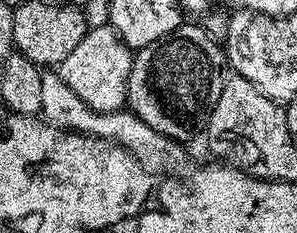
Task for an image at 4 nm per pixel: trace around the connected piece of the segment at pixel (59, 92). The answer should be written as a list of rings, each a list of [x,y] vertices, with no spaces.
[[[46,70],[42,73],[40,106],[41,119],[54,128],[61,128],[67,132],[81,132],[84,136],[94,136],[98,140],[109,140],[110,143],[118,144],[121,148],[129,148],[138,160],[154,163],[155,165],[151,165],[155,169],[166,170],[162,168],[168,167],[169,164],[178,164],[186,156],[185,150],[182,149],[185,147],[181,143],[166,139],[129,110],[119,111],[116,118],[105,112],[92,110],[84,101],[76,98],[76,94],[72,94],[72,90],[57,71]]]

